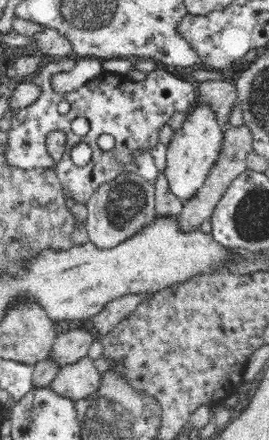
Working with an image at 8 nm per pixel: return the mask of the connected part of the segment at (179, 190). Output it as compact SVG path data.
M199 105L188 113L183 127L174 132L167 146L166 166L163 176L168 180L171 193L181 201L189 201L207 181L208 172L219 158L221 142L223 142L223 126L217 121L215 113L207 105Z

